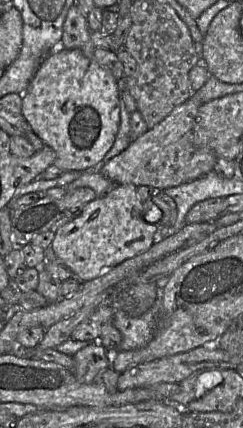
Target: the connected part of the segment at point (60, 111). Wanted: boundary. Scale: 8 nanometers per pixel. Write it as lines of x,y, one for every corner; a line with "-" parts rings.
56,48
48,54
39,65
26,91
22,95
22,113
25,120
30,125
32,131
44,142
44,144
56,153
54,165
65,171
78,171
91,168
105,158
108,151
113,146
119,126
120,126
120,95
119,84
114,76
105,68
101,67
94,58
86,57
79,49

